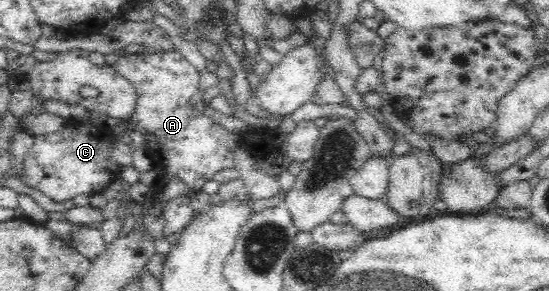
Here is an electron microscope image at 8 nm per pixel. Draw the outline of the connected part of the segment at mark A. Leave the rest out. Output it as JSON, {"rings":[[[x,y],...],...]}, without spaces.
{"rings":[[[176,50],[158,52],[149,55],[145,53],[125,54],[112,65],[137,90],[137,105],[134,114],[128,119],[134,126],[134,131],[142,133],[147,142],[146,153],[152,158],[158,171],[159,181],[155,188],[161,188],[171,177],[178,177],[191,189],[201,189],[205,181],[221,169],[235,165],[233,149],[240,147],[253,157],[267,159],[269,155],[281,154],[292,161],[307,161],[313,155],[315,143],[319,139],[320,127],[313,120],[302,120],[292,133],[285,135],[283,143],[277,141],[275,130],[257,129],[254,132],[232,131],[221,128],[211,118],[187,106],[189,99],[198,92],[201,72],[187,62]]]}

